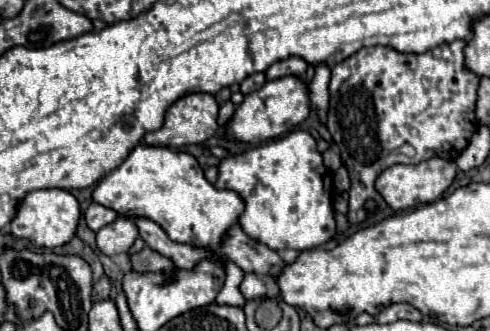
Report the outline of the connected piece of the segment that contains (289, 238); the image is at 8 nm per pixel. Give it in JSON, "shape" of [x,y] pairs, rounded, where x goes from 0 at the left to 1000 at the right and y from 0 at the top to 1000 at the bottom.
{"shape":[[[624,396],[453,480],[445,541],[453,565],[486,577],[498,601],[502,631],[490,650],[490,686],[502,710],[559,758],[629,758],[673,728],[686,704],[678,535],[645,450],[645,420]]]}

